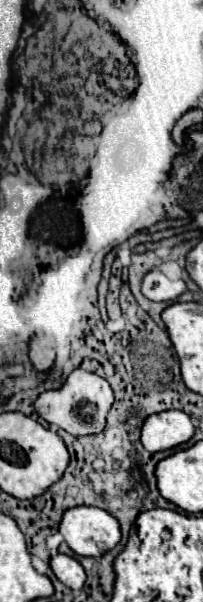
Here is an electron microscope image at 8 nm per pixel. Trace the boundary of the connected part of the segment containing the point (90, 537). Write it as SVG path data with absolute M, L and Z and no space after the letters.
M88 505L66 509L58 529L68 547L82 557L100 557L122 537L118 521L108 511Z

